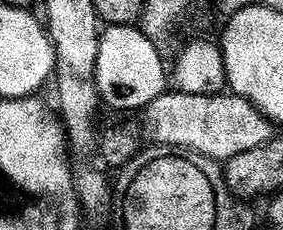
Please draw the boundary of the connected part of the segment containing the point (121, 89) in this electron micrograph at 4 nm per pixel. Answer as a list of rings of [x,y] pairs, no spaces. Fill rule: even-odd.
[[[110,26],[103,33],[100,52],[98,53],[98,77],[96,79],[100,87],[100,98],[114,110],[135,110],[141,112],[152,104],[160,95],[167,93],[168,66],[162,63],[162,54],[157,50],[155,39],[148,37],[146,31],[133,26]]]

